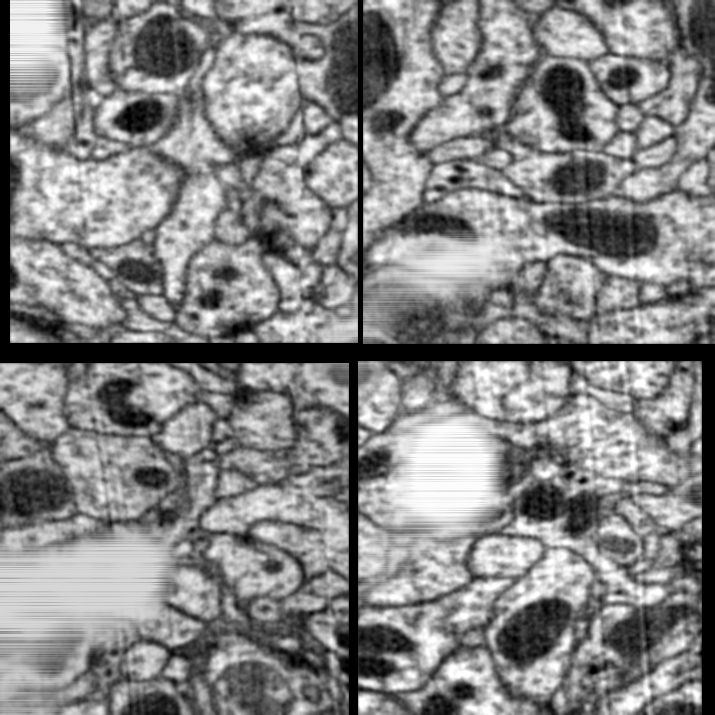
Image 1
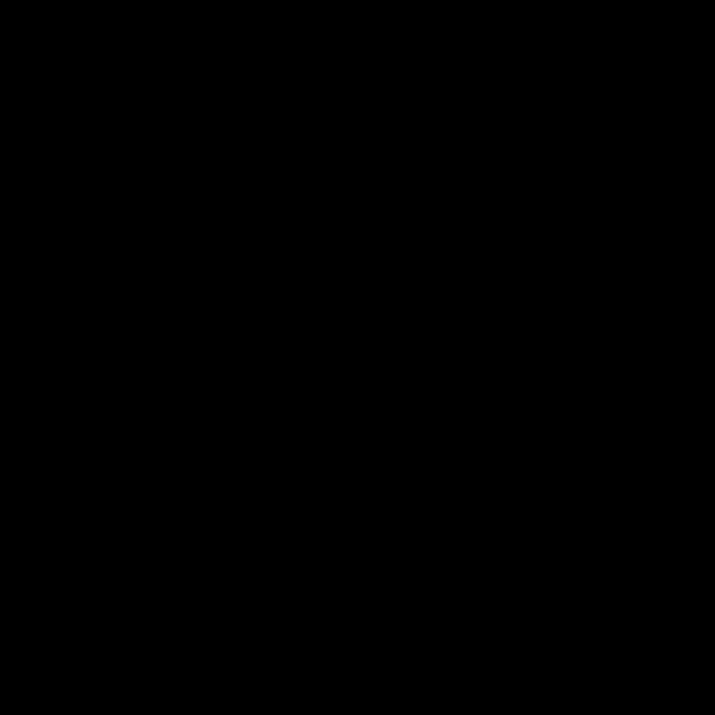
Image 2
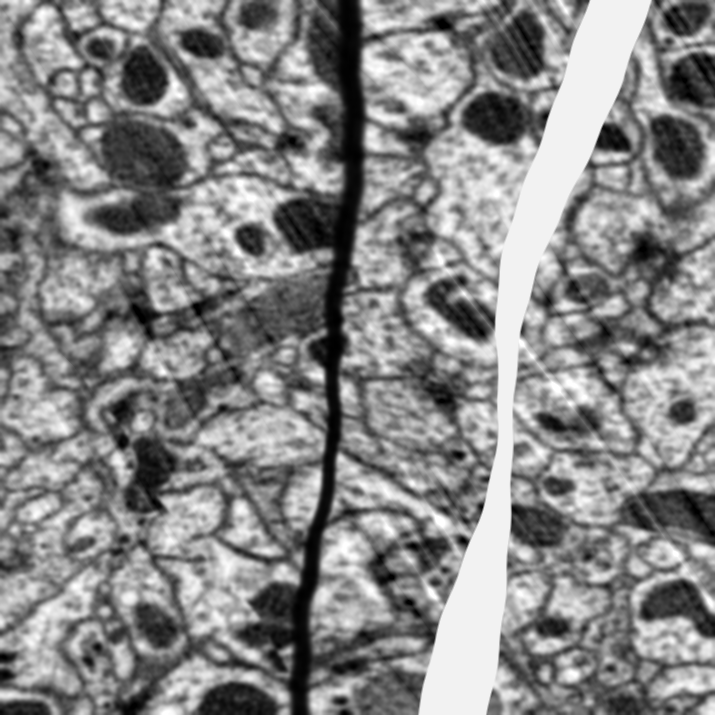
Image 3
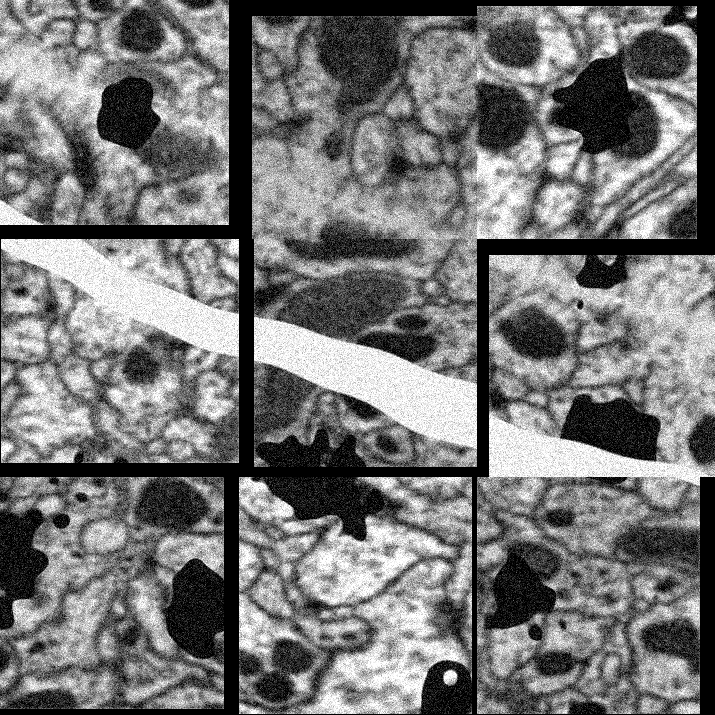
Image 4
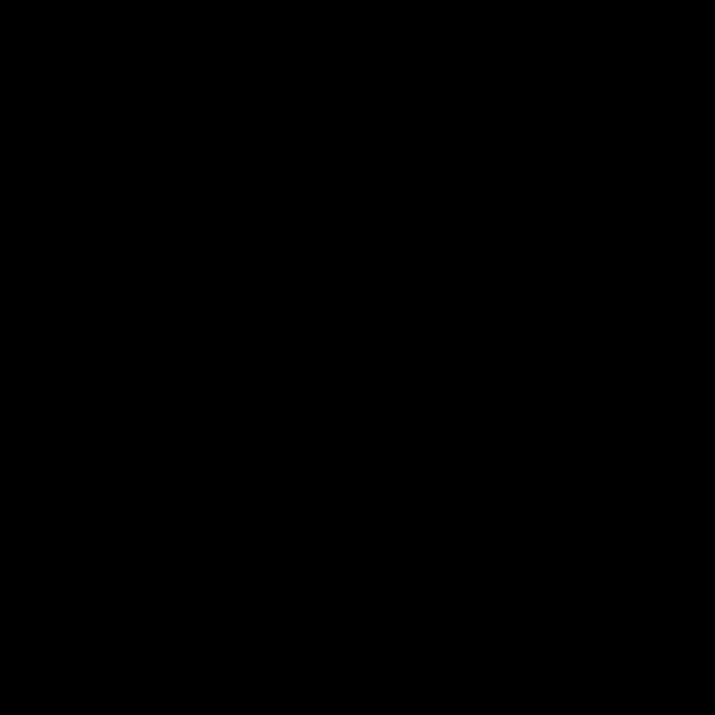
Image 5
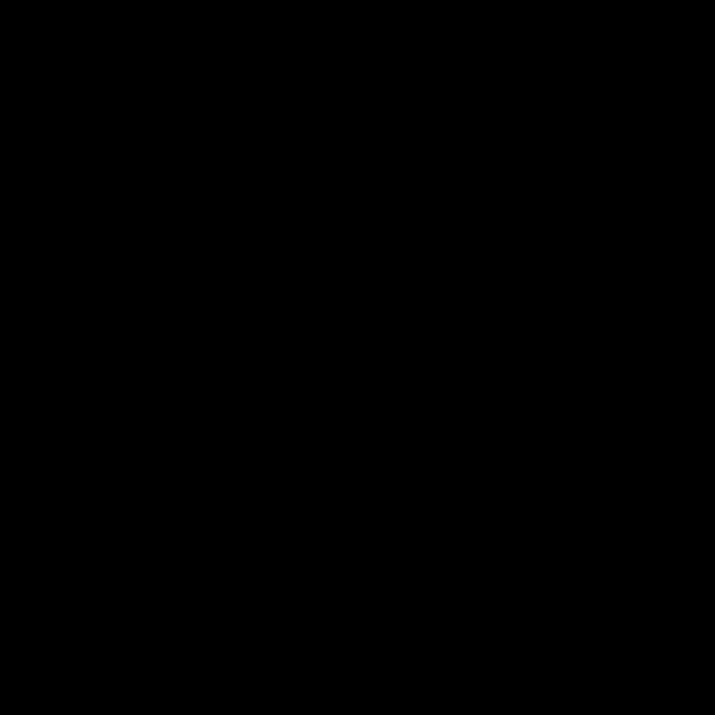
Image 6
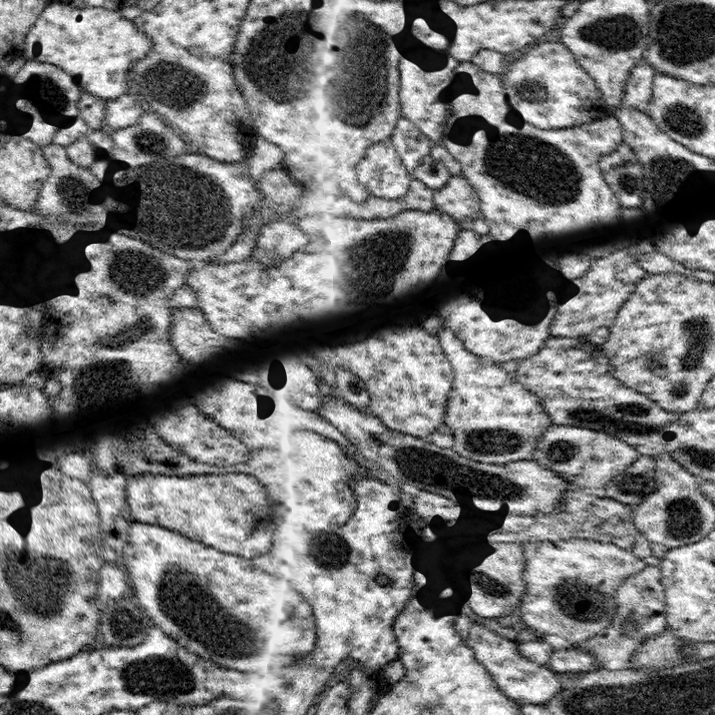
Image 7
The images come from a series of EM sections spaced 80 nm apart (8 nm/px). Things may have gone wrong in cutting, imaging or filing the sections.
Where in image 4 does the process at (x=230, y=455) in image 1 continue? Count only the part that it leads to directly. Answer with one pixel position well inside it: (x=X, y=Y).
(x=454, y=520)

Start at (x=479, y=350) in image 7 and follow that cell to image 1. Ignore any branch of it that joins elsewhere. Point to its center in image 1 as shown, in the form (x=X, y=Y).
(x=228, y=290)

